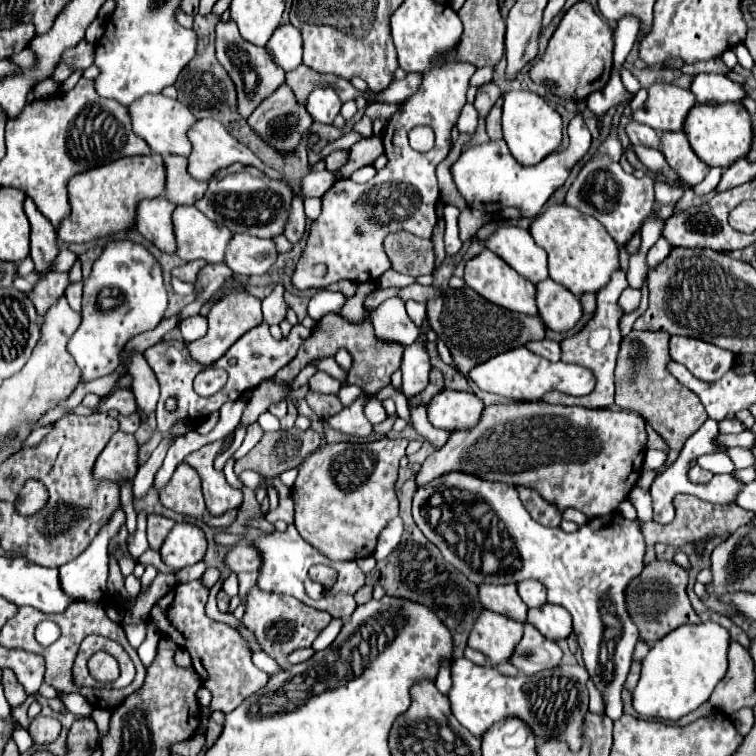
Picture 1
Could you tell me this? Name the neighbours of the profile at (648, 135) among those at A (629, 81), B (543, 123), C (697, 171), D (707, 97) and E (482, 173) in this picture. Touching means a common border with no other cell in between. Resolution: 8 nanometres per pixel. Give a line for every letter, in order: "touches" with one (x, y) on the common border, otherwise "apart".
A: apart
B: apart
C: touches (661, 140)
D: apart
E: apart

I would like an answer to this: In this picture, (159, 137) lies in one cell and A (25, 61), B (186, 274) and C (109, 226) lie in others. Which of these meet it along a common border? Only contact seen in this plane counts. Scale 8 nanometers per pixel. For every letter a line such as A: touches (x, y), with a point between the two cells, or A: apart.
A: apart
B: apart
C: touches (157, 153)

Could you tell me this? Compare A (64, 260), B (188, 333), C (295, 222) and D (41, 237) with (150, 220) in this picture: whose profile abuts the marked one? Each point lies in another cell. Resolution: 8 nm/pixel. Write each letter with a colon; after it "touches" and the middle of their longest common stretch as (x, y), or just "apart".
A: apart
B: apart
C: apart
D: apart

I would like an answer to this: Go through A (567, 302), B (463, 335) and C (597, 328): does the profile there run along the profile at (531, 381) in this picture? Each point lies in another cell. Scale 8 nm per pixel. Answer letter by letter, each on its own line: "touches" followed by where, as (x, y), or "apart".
A: apart
B: touches (493, 357)
C: touches (569, 392)

